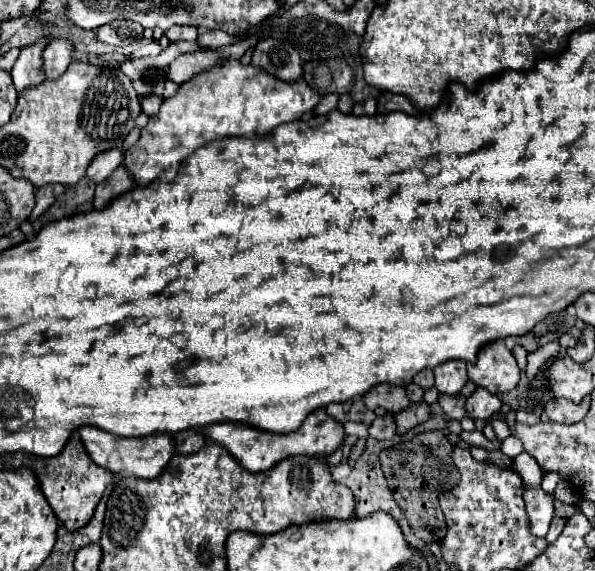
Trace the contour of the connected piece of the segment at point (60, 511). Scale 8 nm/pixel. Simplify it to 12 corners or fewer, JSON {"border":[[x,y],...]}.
{"border":[[71,435],[33,457],[41,491],[69,531],[89,523],[113,479]]}

